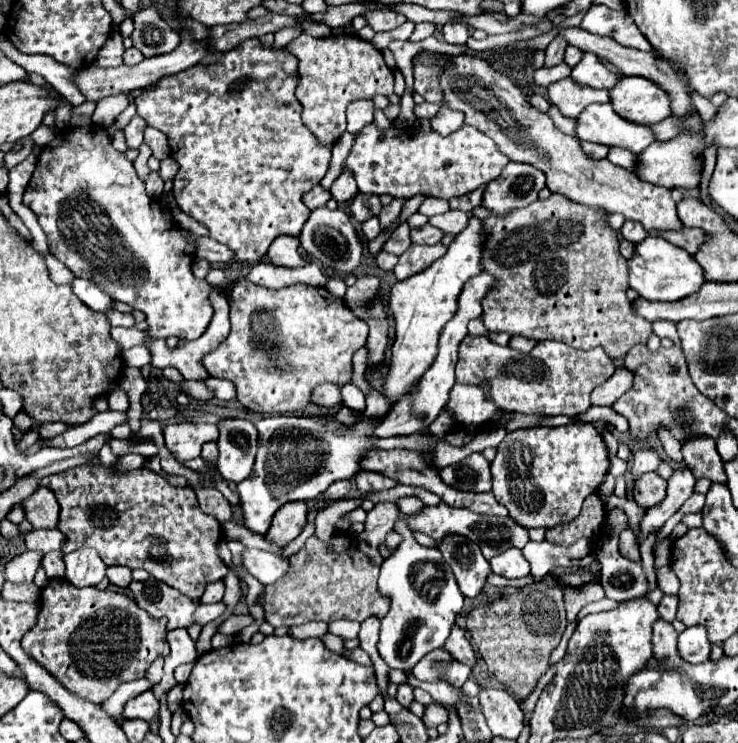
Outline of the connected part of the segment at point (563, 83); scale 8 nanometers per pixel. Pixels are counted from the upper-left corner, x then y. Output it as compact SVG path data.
M564 77L548 87L550 101L566 115L578 117L592 103L608 103L606 89L592 89L576 83L572 77Z

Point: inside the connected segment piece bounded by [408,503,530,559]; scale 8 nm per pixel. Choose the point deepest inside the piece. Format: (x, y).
(494, 534)

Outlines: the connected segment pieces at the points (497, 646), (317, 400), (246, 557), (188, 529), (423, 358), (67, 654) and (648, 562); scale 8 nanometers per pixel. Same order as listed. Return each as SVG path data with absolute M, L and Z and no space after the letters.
M544 583L526 585L524 589L512 595L502 595L488 605L478 605L466 615L466 631L480 657L486 661L488 671L520 699L528 697L538 679L546 673L550 653L558 647L564 629L564 593L560 587L548 587Z
M330 383L318 385L318 389L314 389L312 403L320 407L342 405L342 385L330 385Z
M244 549L242 553L244 569L256 577L262 585L270 585L276 579L284 577L290 569L290 563L276 553L260 551L260 549Z
M82 465L56 475L48 475L40 481L48 487L60 505L58 529L66 537L62 553L72 553L80 547L92 547L98 551L106 565L122 565L128 569L144 569L158 581L178 589L192 601L200 601L208 583L222 581L228 567L220 561L216 547L222 539L220 523L198 509L198 501L192 487L174 487L158 473L142 467L130 473L114 473L112 467L104 465Z
M472 217L470 225L456 235L454 243L448 247L446 255L434 261L426 271L408 277L406 281L398 281L390 293L390 311L396 321L396 343L392 347L392 363L388 375L384 379L384 393L394 403L400 399L420 377L426 373L430 363L438 353L438 337L442 327L454 317L458 307L458 293L462 285L472 277L478 275L480 257L482 257L482 223Z
M52 579L48 587L42 589L40 603L38 623L24 635L22 649L26 649L30 657L44 665L44 669L50 671L50 675L54 675L70 693L76 693L78 697L84 697L92 703L100 705L118 689L118 685L144 677L150 663L162 655L166 621L154 621L146 615L144 609L136 605L136 601L122 593L110 589L98 591L96 587L78 589L64 579Z
M656 535L648 537L648 539L644 541L644 545L640 547L640 555L642 555L642 565L644 565L644 569L646 569L646 575L648 575L650 591L652 591L654 587L656 587L656 573L654 573L654 549L652 549L654 541L656 541Z

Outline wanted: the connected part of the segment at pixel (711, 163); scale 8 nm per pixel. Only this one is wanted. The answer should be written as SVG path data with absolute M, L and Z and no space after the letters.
M710 145L704 153L704 170L701 175L699 191L703 200L709 200L708 185L716 165L717 147Z

